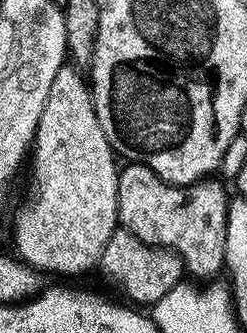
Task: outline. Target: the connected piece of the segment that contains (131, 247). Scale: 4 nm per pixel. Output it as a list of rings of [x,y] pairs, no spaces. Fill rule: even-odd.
[[[118,227],[108,239],[107,245],[103,249],[100,260],[100,270],[114,285],[119,285],[128,296],[131,302],[137,303],[142,307],[153,307],[160,299],[164,299],[164,295],[168,295],[168,291],[172,291],[172,287],[176,287],[184,280],[184,262],[179,253],[175,253],[173,249],[161,249],[158,245],[149,245],[140,239],[136,239],[136,235],[132,235],[132,231]]]

